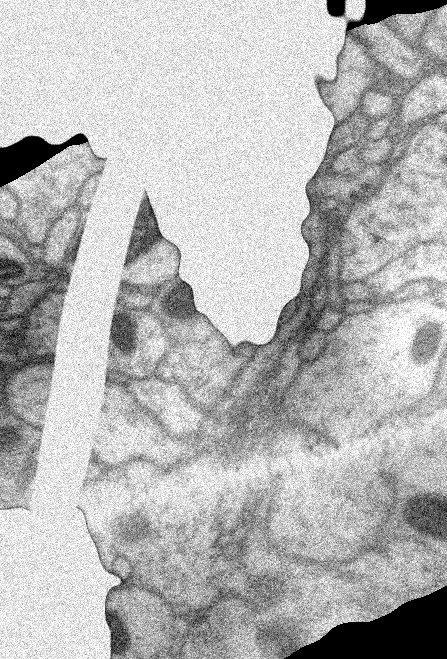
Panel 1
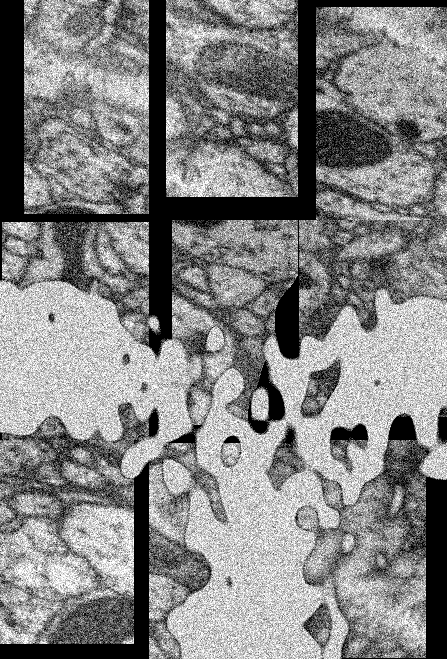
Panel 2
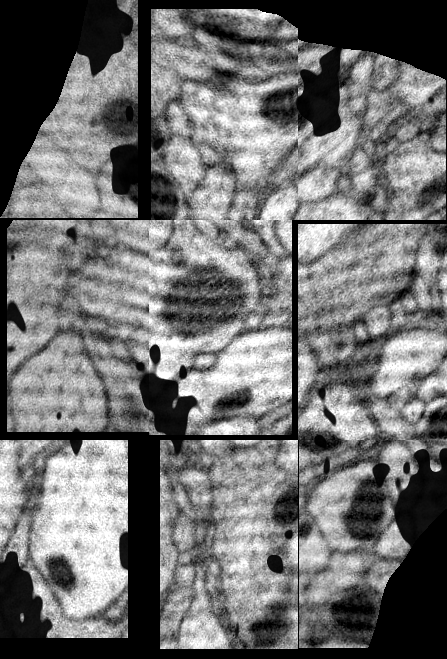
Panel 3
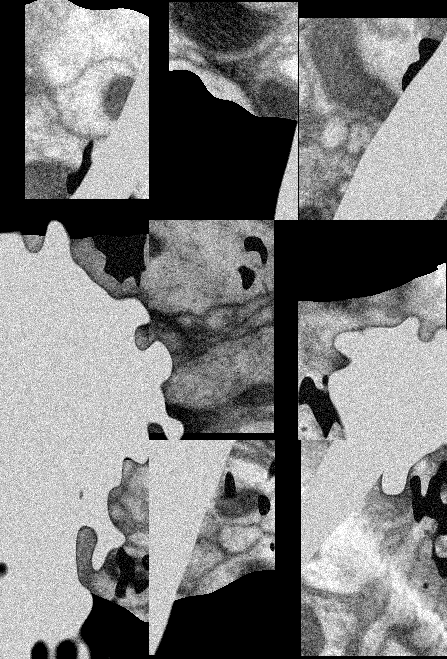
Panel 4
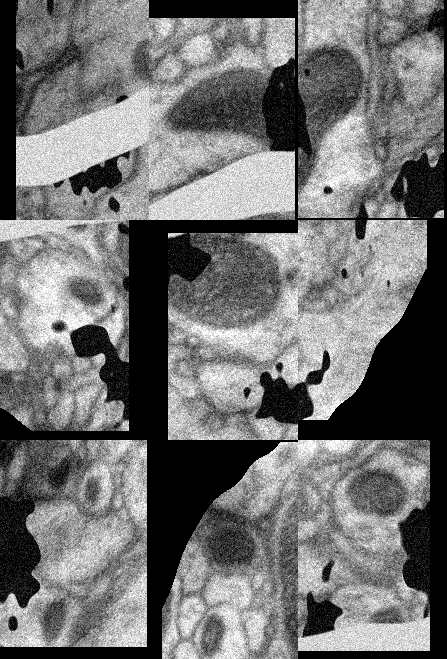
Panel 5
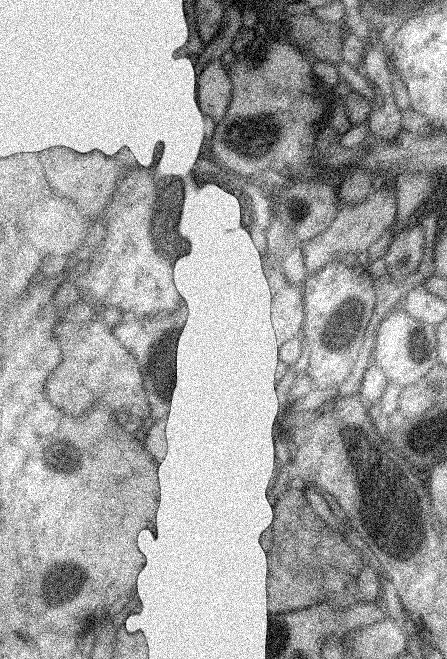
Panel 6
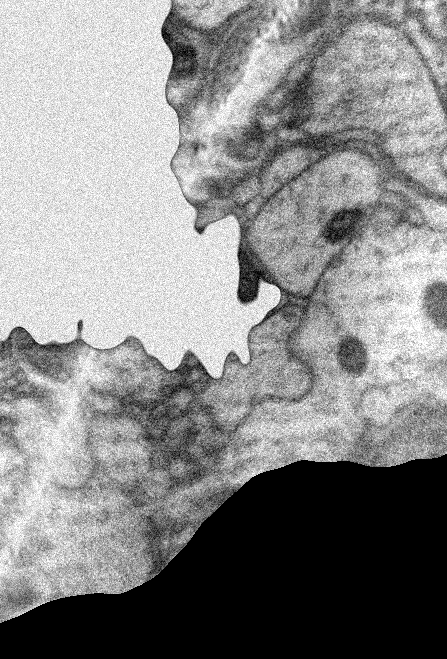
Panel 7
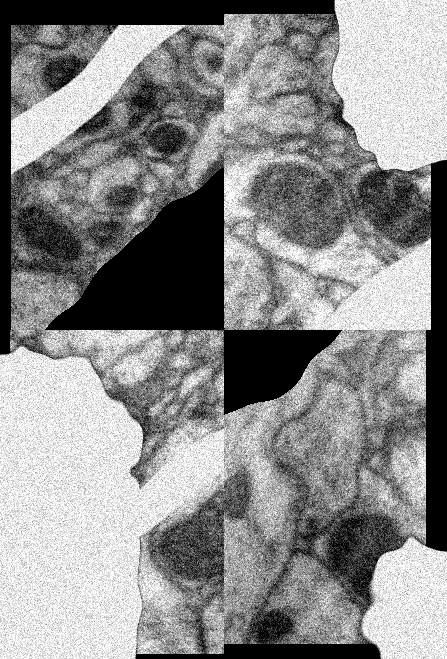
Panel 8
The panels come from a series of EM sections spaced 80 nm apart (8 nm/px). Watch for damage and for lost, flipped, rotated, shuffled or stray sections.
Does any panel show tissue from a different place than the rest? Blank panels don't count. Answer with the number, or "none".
2

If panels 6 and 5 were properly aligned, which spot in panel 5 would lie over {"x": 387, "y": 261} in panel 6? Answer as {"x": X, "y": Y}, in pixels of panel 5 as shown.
{"x": 309, "y": 504}

